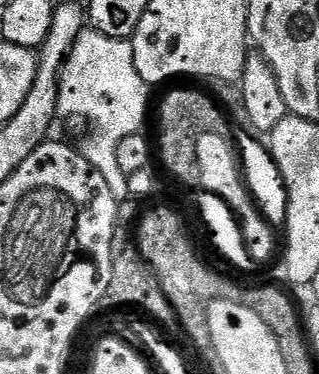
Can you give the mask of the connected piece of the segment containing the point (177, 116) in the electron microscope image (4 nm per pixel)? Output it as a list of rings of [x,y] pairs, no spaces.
[[[170,90],[158,106],[158,142],[156,138],[156,158],[178,182],[186,186],[199,185],[196,144],[205,134],[226,134],[226,118],[218,111],[218,106],[206,94],[198,90]]]

